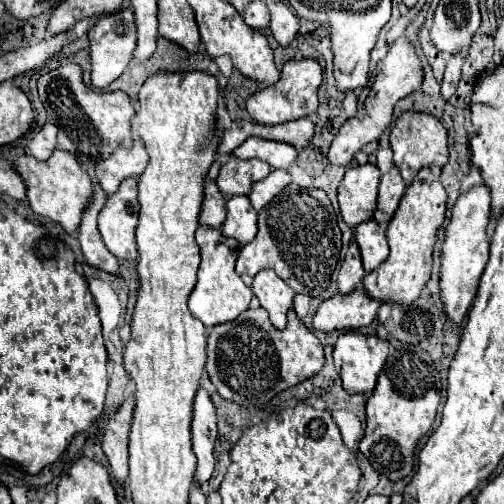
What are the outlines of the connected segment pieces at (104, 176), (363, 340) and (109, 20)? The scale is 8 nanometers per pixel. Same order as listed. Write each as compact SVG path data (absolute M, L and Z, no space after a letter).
M134 140L132 148L118 148L108 160L96 166L96 178L106 194L118 190L120 182L130 176L140 176L148 166L148 152L142 140Z
M344 332L338 336L334 344L334 362L338 364L338 376L342 380L342 386L346 392L370 392L376 386L376 378L388 358L390 342L378 338L376 334L364 336L360 332Z
M130 8L100 16L98 22L88 32L90 38L90 62L92 62L92 84L96 88L106 88L112 84L132 60L132 52L136 48L136 22Z

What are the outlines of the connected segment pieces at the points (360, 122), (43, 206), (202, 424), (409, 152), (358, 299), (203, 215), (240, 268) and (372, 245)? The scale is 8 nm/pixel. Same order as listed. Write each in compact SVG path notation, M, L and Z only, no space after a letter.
M402 36L398 38L386 58L382 58L370 72L370 80L366 84L366 88L362 90L360 98L358 98L358 114L350 120L346 120L340 128L340 132L336 134L336 138L332 140L332 146L330 146L330 152L328 152L328 160L330 164L334 166L348 166L350 160L354 158L354 154L366 146L368 142L372 142L374 138L378 138L392 122L392 114L394 114L394 104L408 96L410 92L418 90L420 84L424 80L424 70L422 70L422 62L412 46L412 42Z
M56 150L50 156L50 160L46 160L46 162L40 162L34 156L26 154L14 166L26 182L28 202L30 202L34 214L58 222L68 234L76 236L80 220L82 220L82 212L86 210L86 206L88 206L88 202L92 200L92 194L94 194L92 180L88 176L88 172L82 170L78 160L74 156L70 156L68 152Z
M200 386L192 406L192 450L198 456L194 480L198 484L206 484L216 466L214 442L216 442L216 412L208 392Z
M402 112L398 116L396 126L390 132L390 146L394 150L394 164L400 168L400 174L406 180L406 184L412 184L412 180L420 168L430 168L434 164L438 164L438 166L446 164L446 160L448 160L446 138L448 138L446 128L432 114Z
M354 290L350 294L336 294L324 300L314 314L314 328L332 330L356 330L370 326L380 308L378 300L372 300L366 290Z
M214 162L204 180L204 204L200 212L200 224L206 228L220 228L226 220L226 198L216 186L220 164Z
M292 184L258 214L258 236L240 248L236 272L254 278L262 268L272 268L294 292L322 296L338 266L340 248L342 234L326 192Z
M366 220L356 226L356 242L360 246L366 272L378 268L388 256L388 240L384 228L376 220Z

